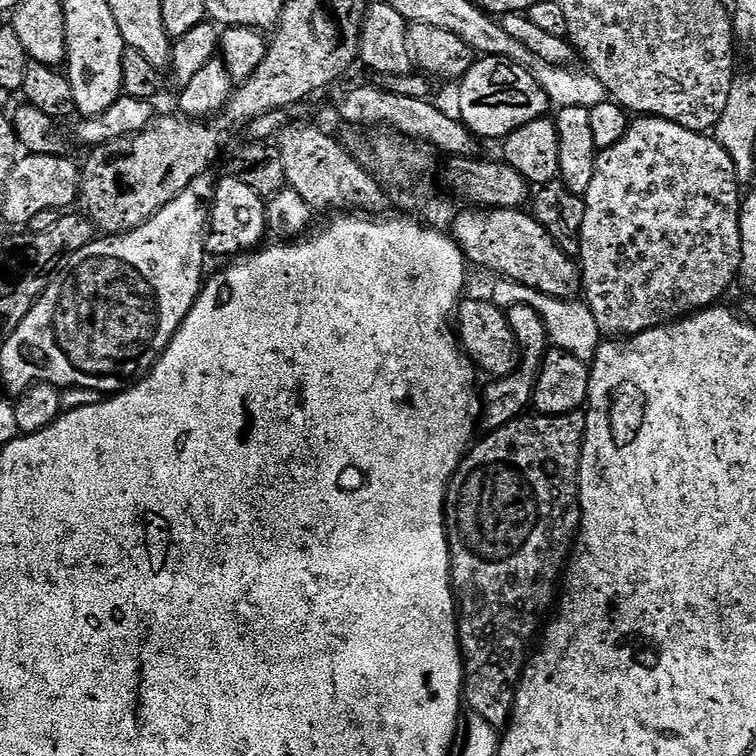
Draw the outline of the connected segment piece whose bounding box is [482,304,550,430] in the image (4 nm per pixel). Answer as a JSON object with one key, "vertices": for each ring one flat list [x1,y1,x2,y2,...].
{"vertices":[[526,304,511,305,507,308,508,321,518,338,522,349,520,369,509,376,501,376,488,389,482,392,482,424,485,429,495,430,506,426,510,422,519,420,529,411,533,403,536,383,539,380,540,370,543,366,544,356,550,349,550,341,546,328,546,322,542,320,534,307]]}

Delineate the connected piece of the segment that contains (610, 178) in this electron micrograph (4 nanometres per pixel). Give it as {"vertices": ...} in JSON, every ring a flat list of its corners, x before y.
{"vertices":[[645,116,633,119,629,123,625,136,608,149,602,149,596,157,594,179,590,181,590,190,583,195,586,218,582,218,582,238,578,257,579,281,582,285,582,296,601,333,608,338,627,338,637,336,646,330,654,330,673,320,711,308,716,300,740,275,740,259,742,259,742,242,740,241,740,205,742,203,742,185,735,174,734,162,730,154,723,149,711,135,686,130,686,126,678,126,660,116]]}

